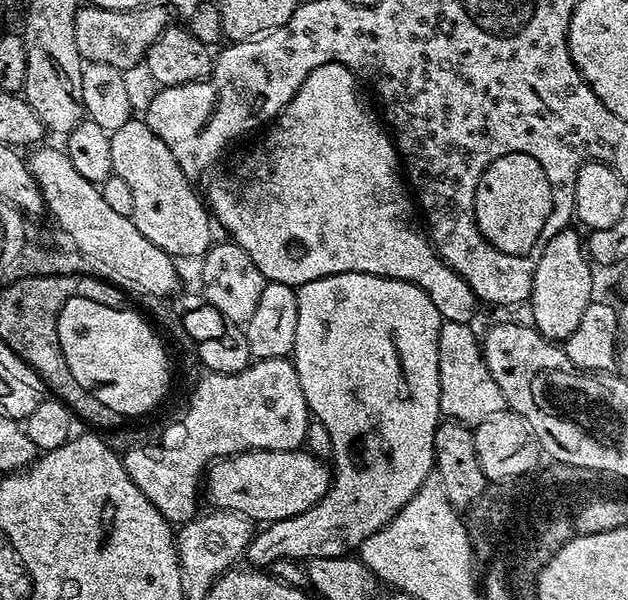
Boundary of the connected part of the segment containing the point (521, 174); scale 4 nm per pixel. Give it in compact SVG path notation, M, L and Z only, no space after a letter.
M527 156L505 157L504 160L495 160L494 165L486 170L483 181L479 182L477 190L480 196L475 198L474 219L485 239L507 257L513 258L518 254L530 251L536 244L543 228L543 218L547 216L548 196L550 194L550 182L546 174L545 165Z

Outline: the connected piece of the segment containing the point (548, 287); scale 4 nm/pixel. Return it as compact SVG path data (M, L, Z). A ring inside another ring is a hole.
M560 232L544 248L536 273L531 273L530 301L534 312L534 327L553 342L563 342L578 326L590 303L593 265L586 255L582 236L576 232ZM585 256L585 257L584 257ZM589 264L589 265L588 265Z

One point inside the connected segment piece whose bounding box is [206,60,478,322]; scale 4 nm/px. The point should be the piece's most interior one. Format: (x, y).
(323, 195)

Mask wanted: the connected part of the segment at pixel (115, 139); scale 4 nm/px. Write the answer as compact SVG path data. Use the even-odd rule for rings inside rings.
M133 118L118 126L118 130L111 133L111 138L112 172L121 176L126 186L130 186L130 194L134 194L131 218L138 230L167 256L205 256L214 243L213 217L201 193L199 196L192 189L195 188L193 181L179 168L166 143L140 118Z

